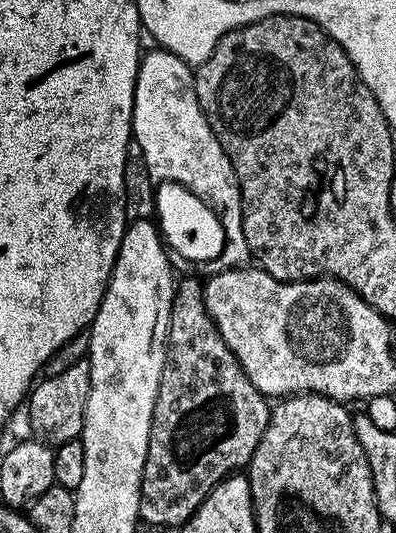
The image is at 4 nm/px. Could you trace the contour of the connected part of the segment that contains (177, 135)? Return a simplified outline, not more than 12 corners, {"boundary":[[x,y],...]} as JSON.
{"boundary":[[139,60],[131,123],[153,182],[217,213],[219,264],[243,266],[236,169],[200,109],[193,68]]}

